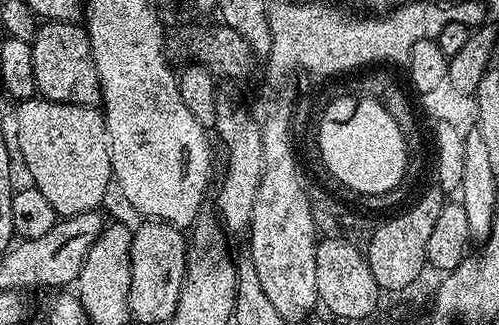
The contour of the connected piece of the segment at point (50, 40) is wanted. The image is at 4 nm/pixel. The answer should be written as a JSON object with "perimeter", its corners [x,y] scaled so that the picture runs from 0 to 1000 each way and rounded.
{"perimeter":[[[134,62],[82,71],[60,132],[68,185],[68,252],[74,286],[86,305],[174,332],[194,329],[202,317],[196,215],[184,175],[176,89],[166,71]]]}

